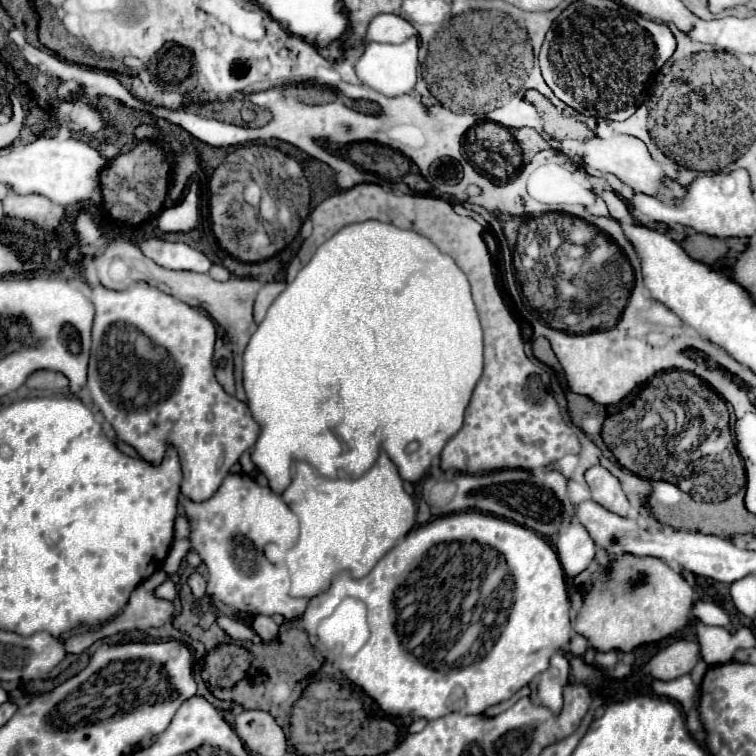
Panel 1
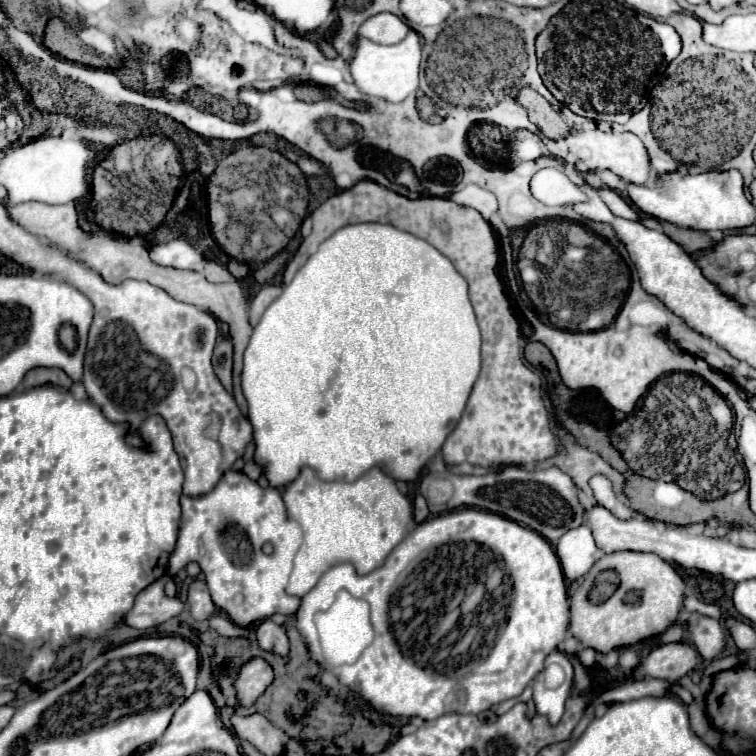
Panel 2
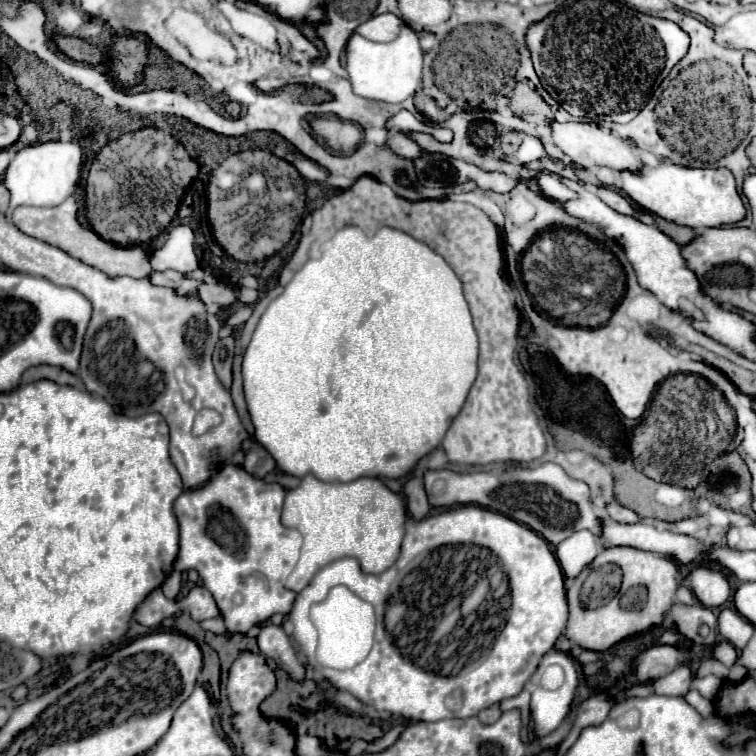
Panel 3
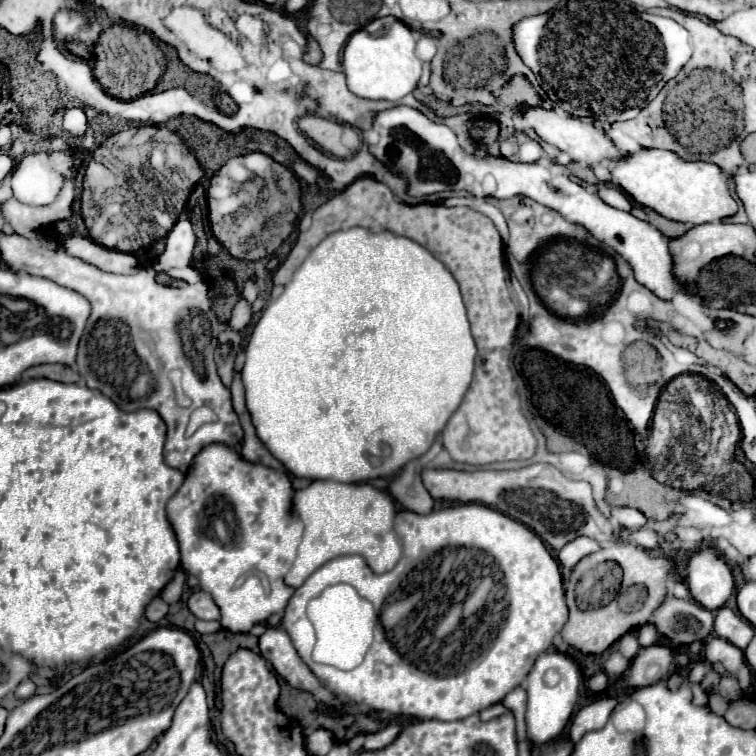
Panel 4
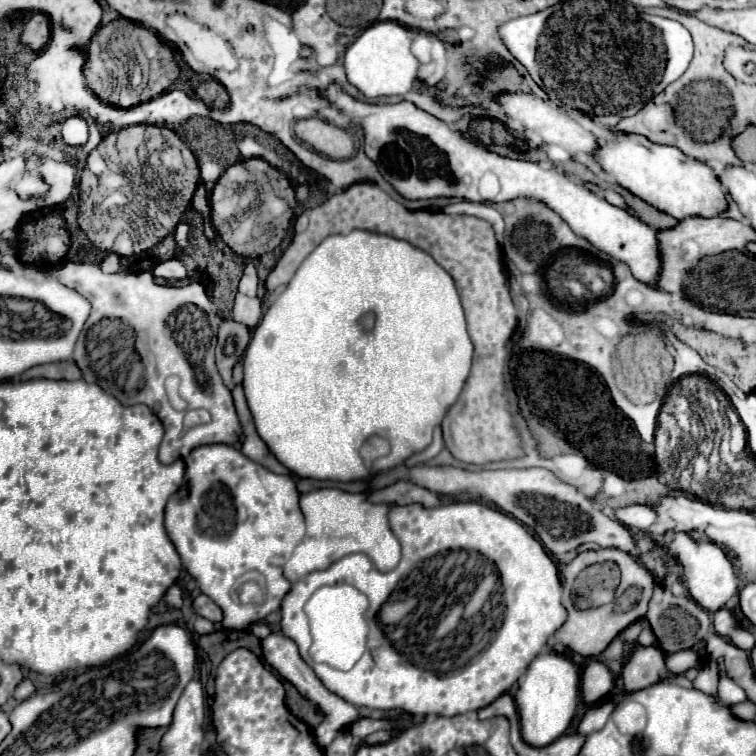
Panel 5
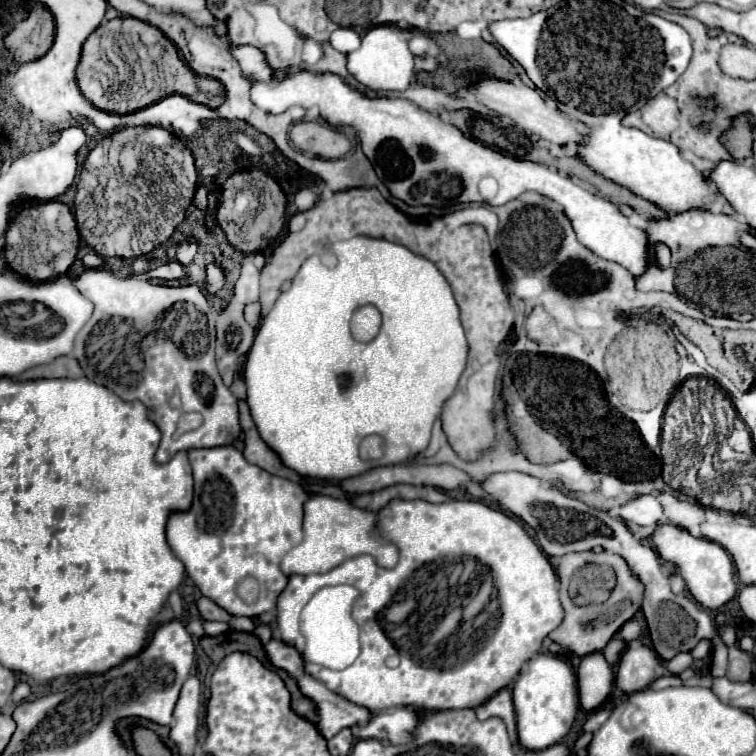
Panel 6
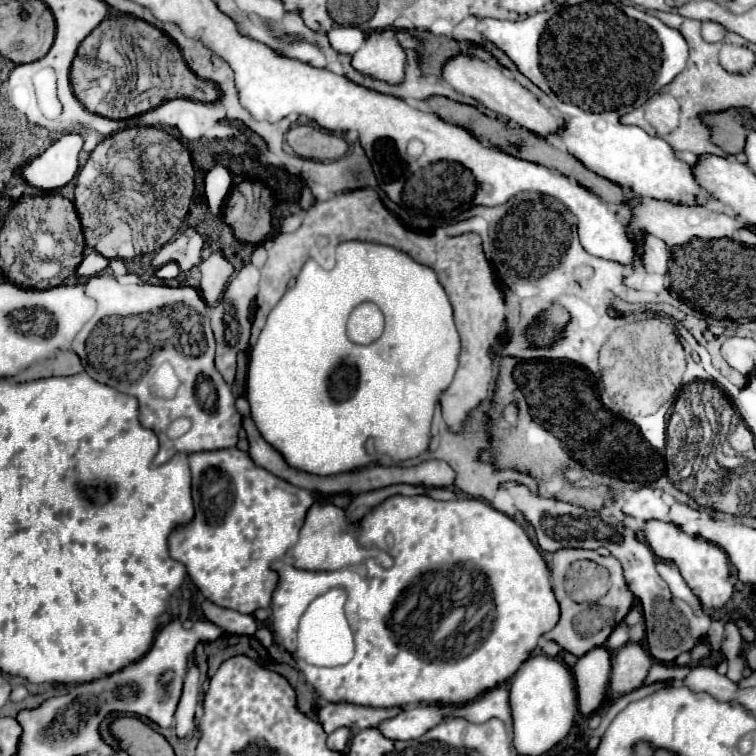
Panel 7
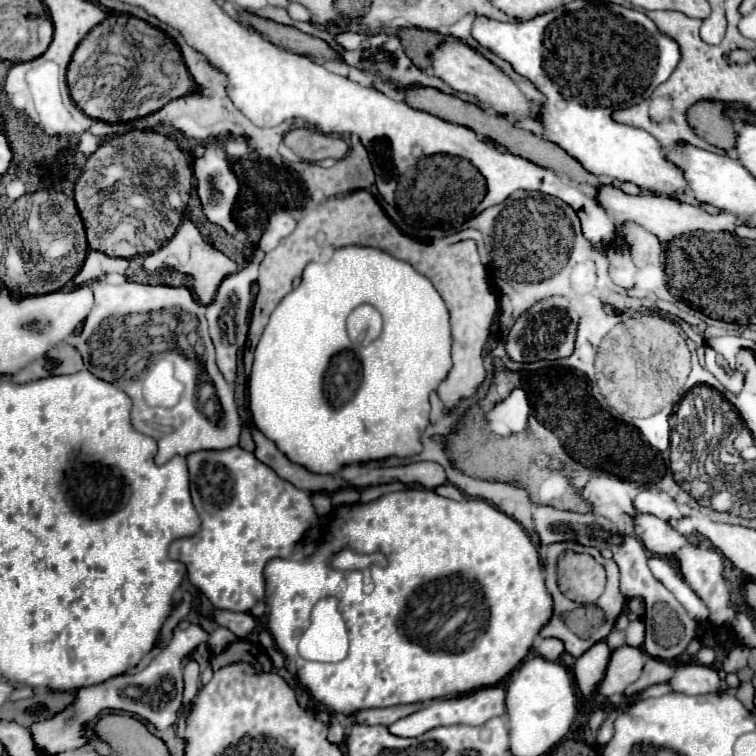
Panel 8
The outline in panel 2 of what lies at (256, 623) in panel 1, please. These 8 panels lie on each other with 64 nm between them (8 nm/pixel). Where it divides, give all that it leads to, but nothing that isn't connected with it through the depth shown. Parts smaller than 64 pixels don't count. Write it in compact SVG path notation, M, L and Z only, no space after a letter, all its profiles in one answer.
M264 620L258 628L256 628L256 636L258 636L258 644L262 650L278 654L282 658L288 656L290 644L288 644L288 636L284 632L282 626L274 624L272 620Z

